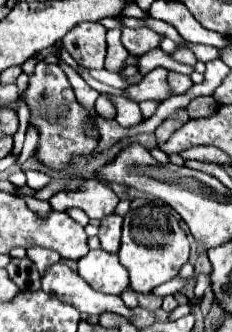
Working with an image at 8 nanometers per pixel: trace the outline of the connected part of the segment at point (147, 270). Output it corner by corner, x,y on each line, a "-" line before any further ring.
135,198
127,216
123,218
123,238
119,260
131,278
131,290
151,294
159,284
175,278
181,266
189,260
189,240
171,208
157,198

